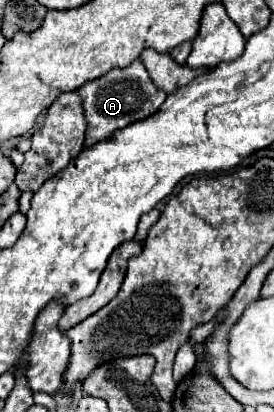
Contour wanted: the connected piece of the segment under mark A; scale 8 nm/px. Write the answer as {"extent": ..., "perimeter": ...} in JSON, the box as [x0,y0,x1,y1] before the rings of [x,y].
{"extent":[79,59,165,147],"perimeter":[[[135,59],[125,69],[113,69],[101,79],[85,83],[85,87],[79,89],[79,95],[83,99],[85,107],[85,119],[87,119],[87,135],[85,135],[85,147],[93,147],[99,141],[109,139],[117,129],[123,129],[131,125],[133,121],[141,121],[149,115],[153,115],[165,101],[165,93],[157,89],[143,65],[141,59]]]}

